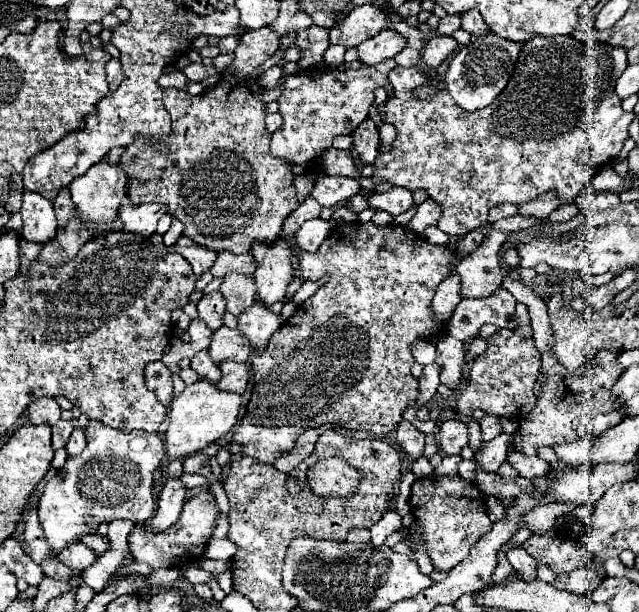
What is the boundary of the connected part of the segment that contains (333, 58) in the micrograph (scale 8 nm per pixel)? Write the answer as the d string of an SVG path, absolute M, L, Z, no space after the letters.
M329 46L327 52L325 52L325 56L323 56L323 60L325 60L325 64L339 66L339 64L345 62L343 56L345 56L345 48L343 46Z

